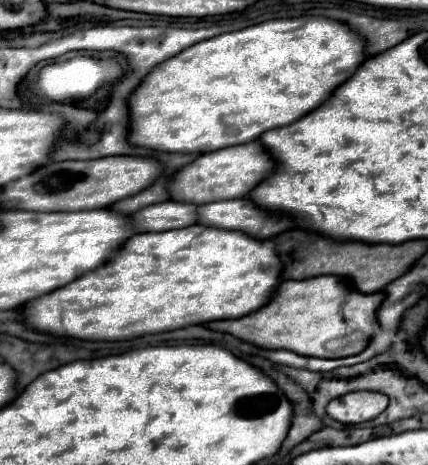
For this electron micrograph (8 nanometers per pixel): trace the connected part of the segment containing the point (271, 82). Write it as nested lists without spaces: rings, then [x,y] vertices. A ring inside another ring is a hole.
[[[325,17],[273,19],[273,21],[265,21],[265,23],[259,23],[259,25],[245,27],[241,31],[217,35],[213,39],[207,39],[207,41],[201,41],[201,43],[195,43],[195,45],[183,49],[179,55],[159,63],[155,69],[151,69],[151,73],[147,73],[147,77],[143,77],[143,81],[135,87],[135,91],[127,99],[127,107],[129,107],[127,141],[135,147],[145,147],[145,149],[163,151],[163,153],[211,153],[215,149],[255,141],[261,133],[265,133],[269,129],[275,129],[275,127],[289,125],[289,123],[297,121],[299,117],[307,115],[311,109],[317,109],[333,93],[333,89],[337,85],[347,81],[357,71],[357,67],[363,63],[363,59],[365,59],[365,41],[353,29],[349,29],[345,23],[337,23],[337,21],[331,21],[331,19],[325,19]]]

